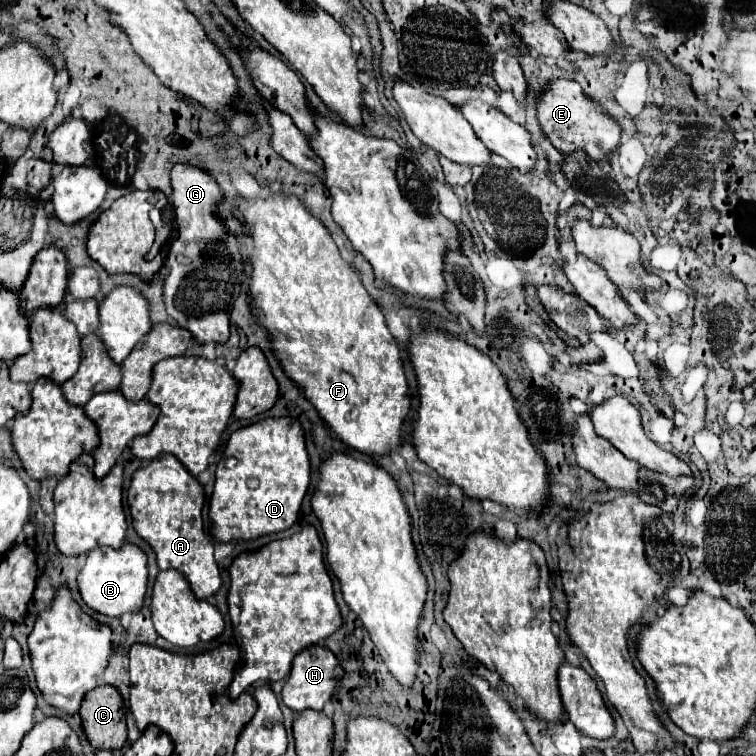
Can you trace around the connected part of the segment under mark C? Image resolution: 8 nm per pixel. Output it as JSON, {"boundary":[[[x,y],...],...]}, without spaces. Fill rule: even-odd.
{"boundary":[[[97,686],[81,704],[81,726],[93,750],[121,750],[127,742],[125,704],[113,686]]]}

